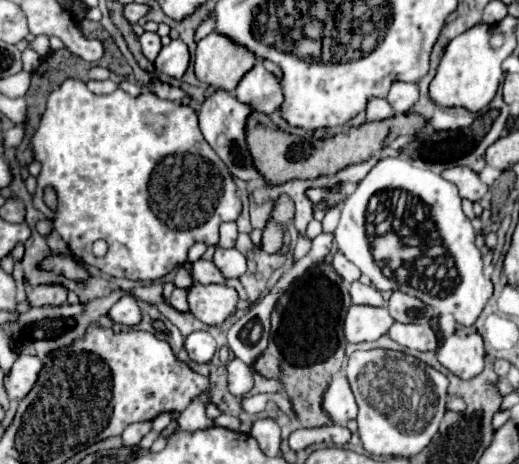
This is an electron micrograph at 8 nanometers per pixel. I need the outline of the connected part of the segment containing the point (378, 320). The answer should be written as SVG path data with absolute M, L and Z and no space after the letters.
M352 304L346 320L344 334L348 342L372 342L388 332L394 318L386 306L356 306Z

